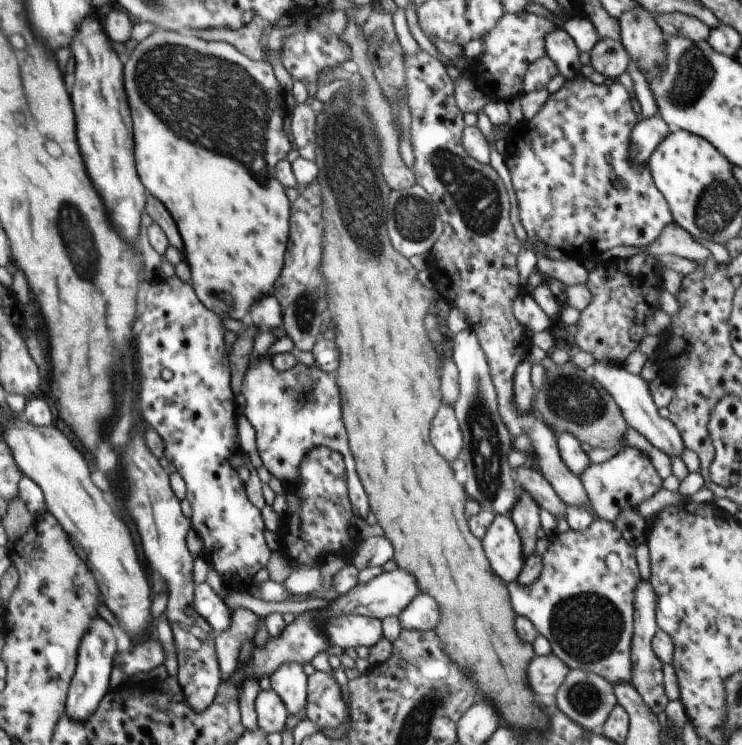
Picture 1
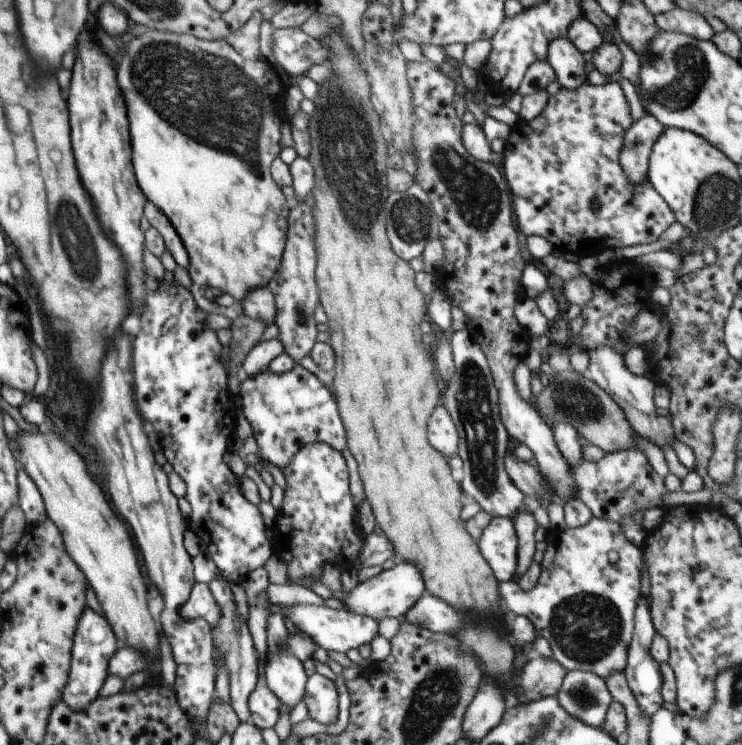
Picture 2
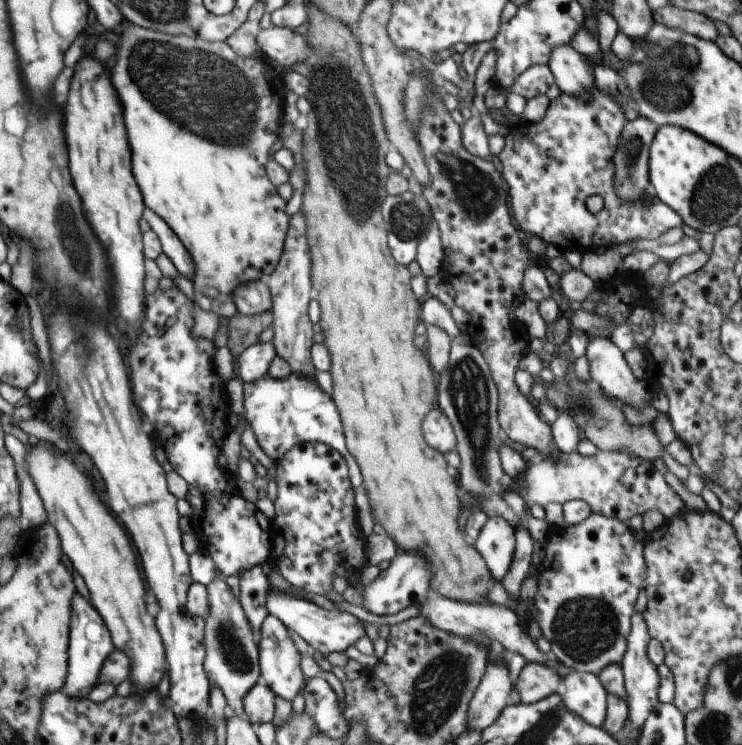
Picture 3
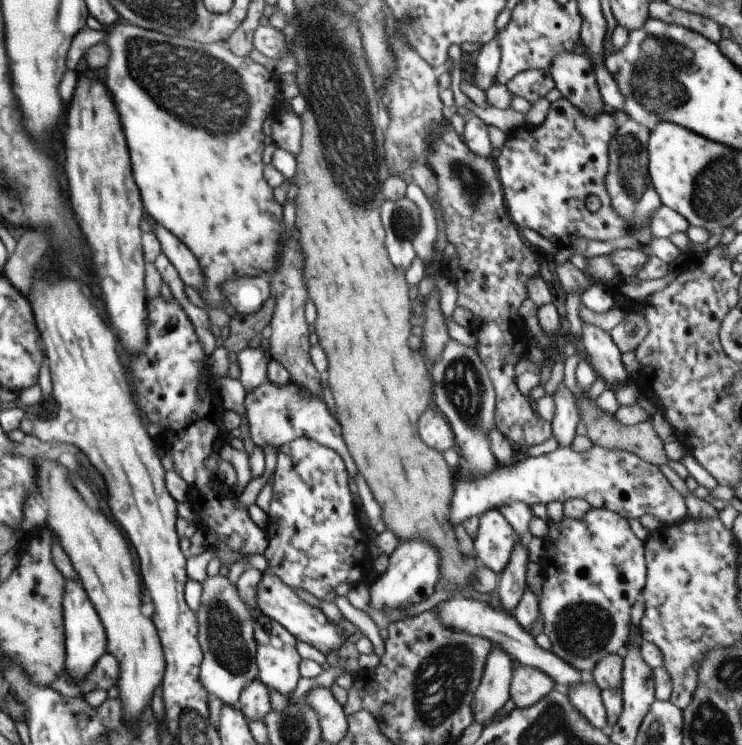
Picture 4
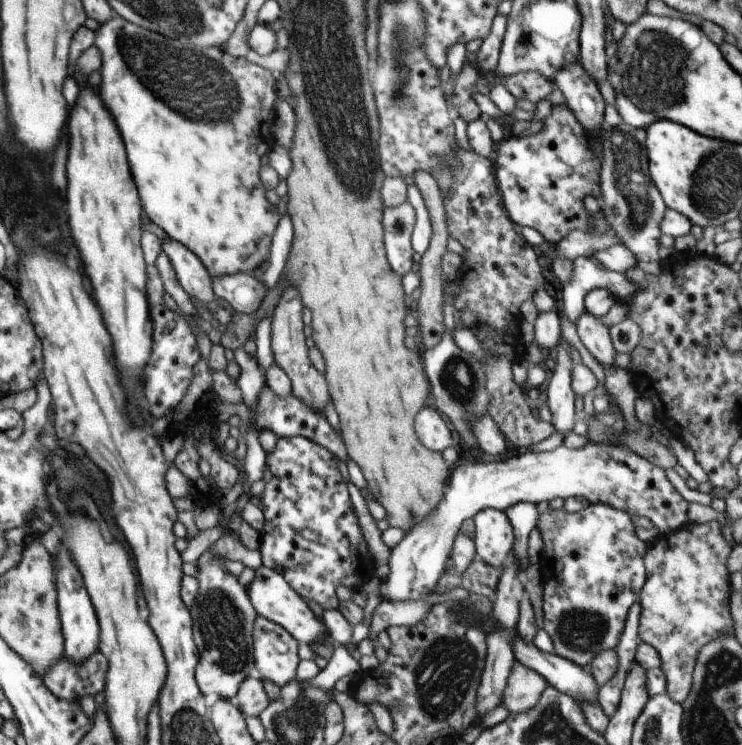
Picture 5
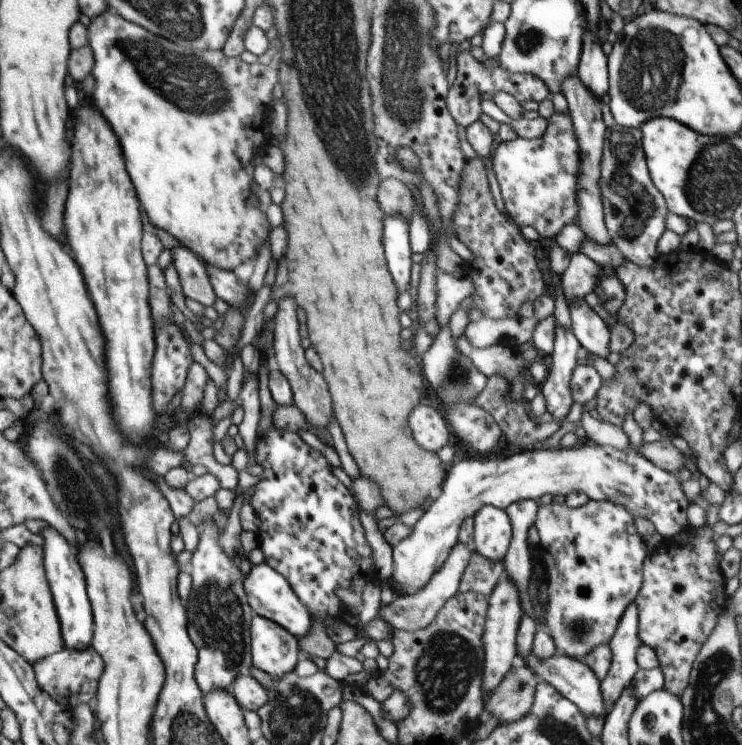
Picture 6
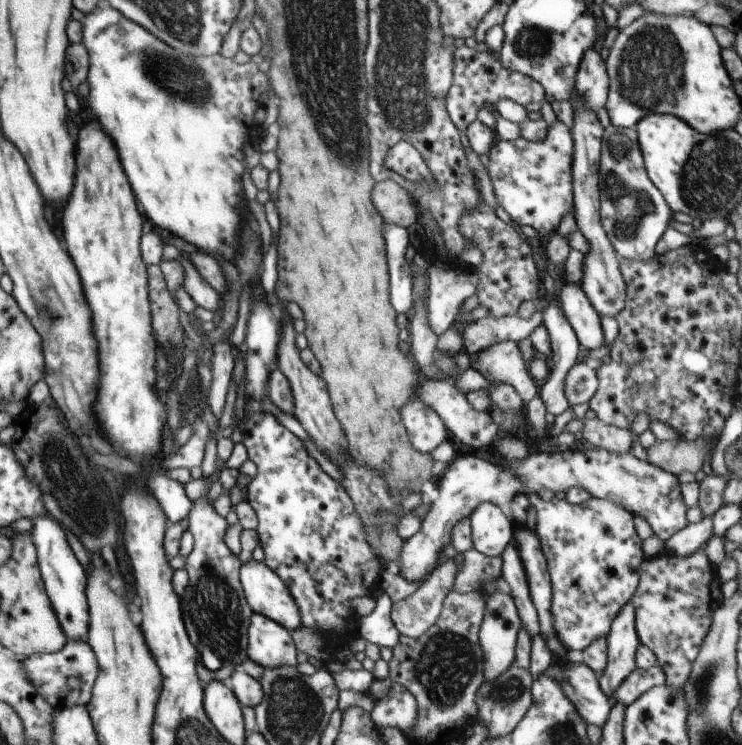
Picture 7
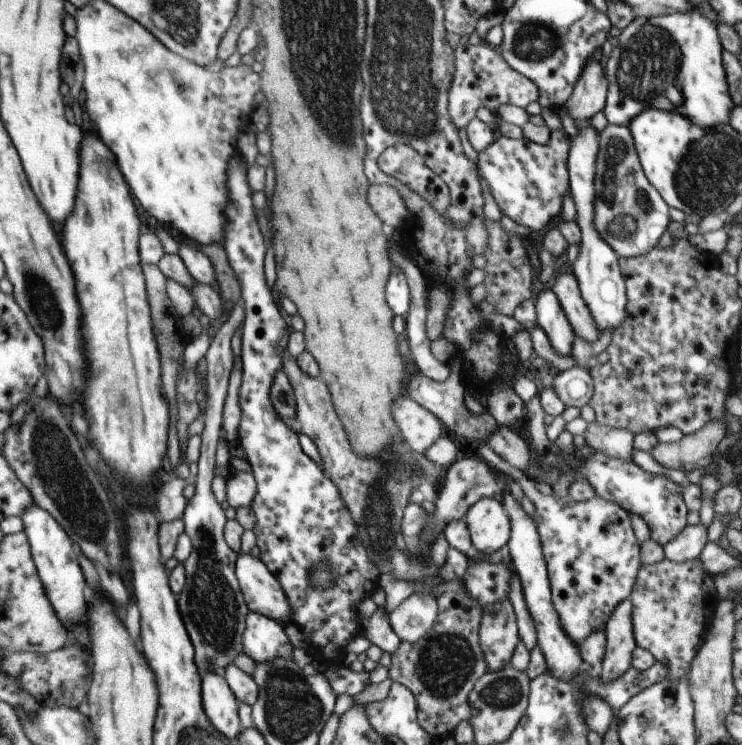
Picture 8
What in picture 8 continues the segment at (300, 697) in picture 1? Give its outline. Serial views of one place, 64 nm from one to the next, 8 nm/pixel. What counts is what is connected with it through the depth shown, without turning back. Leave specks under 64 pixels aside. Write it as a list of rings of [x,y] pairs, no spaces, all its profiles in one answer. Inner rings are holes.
[[[249,610],[241,638],[243,652],[256,663],[277,657],[292,659],[294,647],[286,636],[284,626],[262,614]]]

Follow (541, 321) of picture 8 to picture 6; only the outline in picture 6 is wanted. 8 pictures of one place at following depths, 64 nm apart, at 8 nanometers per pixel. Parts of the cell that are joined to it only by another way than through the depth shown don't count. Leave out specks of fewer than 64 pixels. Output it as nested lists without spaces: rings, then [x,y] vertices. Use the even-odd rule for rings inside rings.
[[[555,324],[552,368],[539,391],[544,395],[547,412],[560,424],[563,424],[562,420],[573,404],[569,383],[574,368],[578,365],[580,347],[570,328]]]

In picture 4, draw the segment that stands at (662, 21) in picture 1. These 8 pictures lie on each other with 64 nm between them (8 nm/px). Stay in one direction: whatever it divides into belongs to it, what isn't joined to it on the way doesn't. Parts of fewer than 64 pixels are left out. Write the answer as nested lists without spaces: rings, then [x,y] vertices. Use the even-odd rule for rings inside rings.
[[[666,1],[649,2],[648,14],[651,18],[662,20],[666,24],[676,24],[692,32],[698,32],[716,45],[722,40],[722,29],[717,22],[700,14],[678,10]]]

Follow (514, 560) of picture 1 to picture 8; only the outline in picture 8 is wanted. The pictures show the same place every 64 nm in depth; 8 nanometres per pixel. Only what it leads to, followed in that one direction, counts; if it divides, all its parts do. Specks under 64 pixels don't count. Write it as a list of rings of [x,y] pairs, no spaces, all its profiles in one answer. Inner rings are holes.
[[[496,497],[480,498],[464,518],[471,542],[478,551],[492,555],[508,543],[511,523],[505,507]]]

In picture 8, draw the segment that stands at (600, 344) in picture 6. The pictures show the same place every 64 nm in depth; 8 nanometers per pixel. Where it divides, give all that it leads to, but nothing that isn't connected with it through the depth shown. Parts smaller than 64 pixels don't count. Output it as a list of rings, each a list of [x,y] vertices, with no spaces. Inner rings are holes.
[[[559,274],[553,278],[550,289],[558,298],[574,334],[583,340],[593,342],[600,335],[585,301],[582,299],[578,282],[573,274]]]

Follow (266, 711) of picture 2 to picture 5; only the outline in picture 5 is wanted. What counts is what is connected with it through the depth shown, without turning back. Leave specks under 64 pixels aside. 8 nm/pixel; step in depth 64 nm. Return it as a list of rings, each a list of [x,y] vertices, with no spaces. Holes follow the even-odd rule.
[[[256,674],[244,679],[234,697],[234,705],[244,716],[259,716],[271,702],[267,697],[263,682]]]

